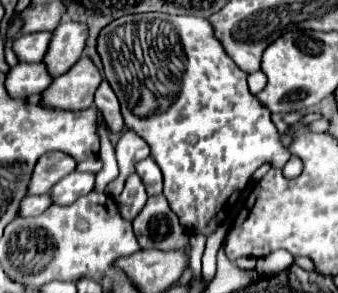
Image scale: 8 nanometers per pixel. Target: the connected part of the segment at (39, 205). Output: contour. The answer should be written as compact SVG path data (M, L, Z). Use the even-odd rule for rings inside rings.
M26 196L26 198L20 202L18 218L38 216L38 214L42 214L50 204L52 204L52 202L50 202L48 196Z

